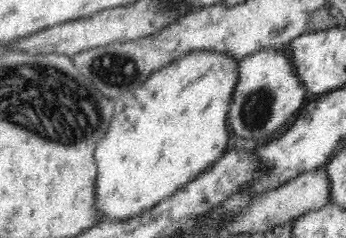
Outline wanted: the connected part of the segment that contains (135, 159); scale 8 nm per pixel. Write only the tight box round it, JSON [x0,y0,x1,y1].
[93,50,239,221]

